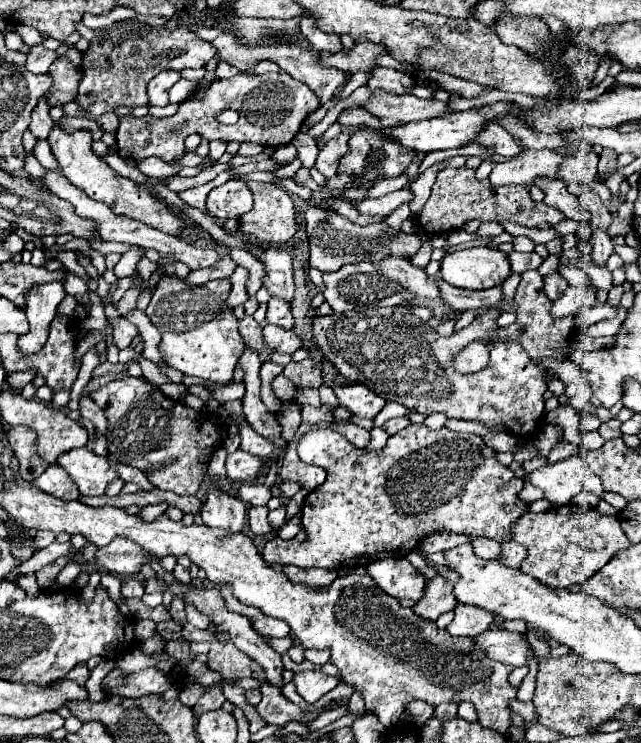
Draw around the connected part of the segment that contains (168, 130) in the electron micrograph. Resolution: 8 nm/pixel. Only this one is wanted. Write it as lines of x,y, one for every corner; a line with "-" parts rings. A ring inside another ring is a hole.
237,74
227,80
217,80
213,82
203,98
191,98
179,104
177,114
169,118
135,118
135,116
123,116
119,118
119,128
117,128
117,152
119,156
127,160
143,160
149,156
157,156
167,164
173,164
175,160
183,158
185,150
185,138
189,134
199,134
207,140
223,140
223,142
255,142
261,146
285,146
289,144
301,130
301,122
317,110
319,100
307,88
305,84
293,80
289,74
-
221,108
233,108
239,112
239,122
233,126
219,124
215,116
221,112

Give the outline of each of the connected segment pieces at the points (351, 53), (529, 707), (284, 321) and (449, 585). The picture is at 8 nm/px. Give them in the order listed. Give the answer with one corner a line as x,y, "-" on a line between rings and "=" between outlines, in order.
357,40
355,46
351,50
339,50
335,54
327,54
321,52
319,60
323,62
323,66
335,66
337,70
349,70
349,72
357,72
357,70
371,70
377,66
377,56
387,54
387,50
383,46
375,46
373,42
367,40
=
511,700
509,702
509,708
515,712
519,712
523,716
523,720
527,724
535,724
535,718
533,718
533,702
519,702
519,700
=
271,298
269,310
267,310
267,322
283,328
293,328
295,320
291,316
291,304
283,302
283,298
=
439,572
435,578
429,580
425,596
415,604
415,612
427,620
437,620
439,614
455,610
459,602
455,602
453,596
453,582
445,580

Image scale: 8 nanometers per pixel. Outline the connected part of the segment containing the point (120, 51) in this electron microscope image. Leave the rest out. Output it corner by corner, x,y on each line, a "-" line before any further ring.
147,28
147,34
141,38
131,38
131,42
121,42
121,44
113,44
107,42
107,38
93,38
89,44
89,50
83,54
85,56
85,64
83,64
83,76
85,80
81,80
79,84
79,96
77,96
77,104
81,108
85,108
87,112
91,112
93,116
99,116
103,112
113,112
115,106
145,106
147,104
147,84
151,78
155,78
161,70
183,70
183,68
201,68
205,66
211,58
217,56
217,50
211,46
211,42
201,40
195,32
187,30
187,28

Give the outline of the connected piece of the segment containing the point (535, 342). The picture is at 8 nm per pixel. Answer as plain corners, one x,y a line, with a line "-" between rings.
527,270
521,276
523,278
521,278
521,284
519,284
517,294
515,294
517,322
507,326
507,328
499,328
499,338
501,340
519,340
523,344
523,348
527,350
527,354
531,354
531,358
553,356
557,350
561,350
569,344
571,332
575,336
575,320
573,318
553,318
551,316
553,302
545,296
543,276
537,270

